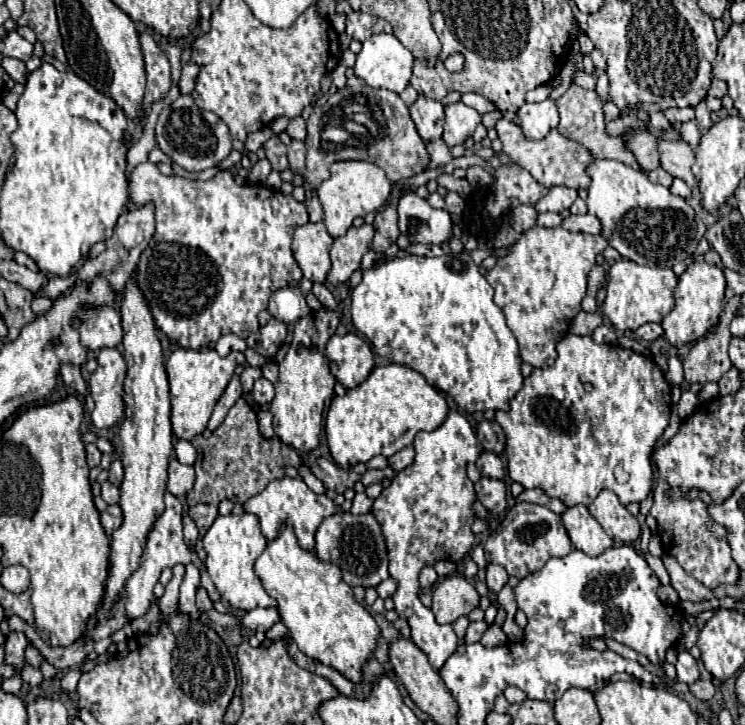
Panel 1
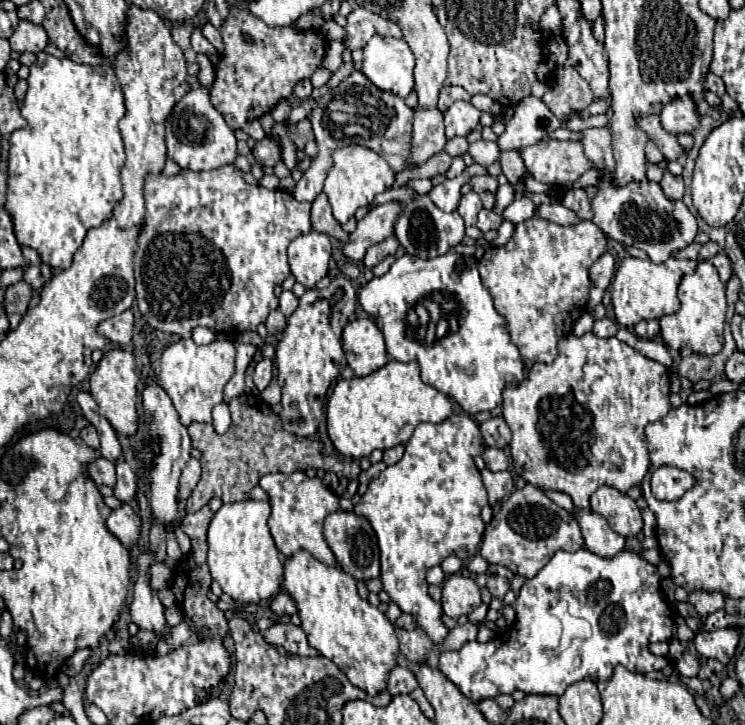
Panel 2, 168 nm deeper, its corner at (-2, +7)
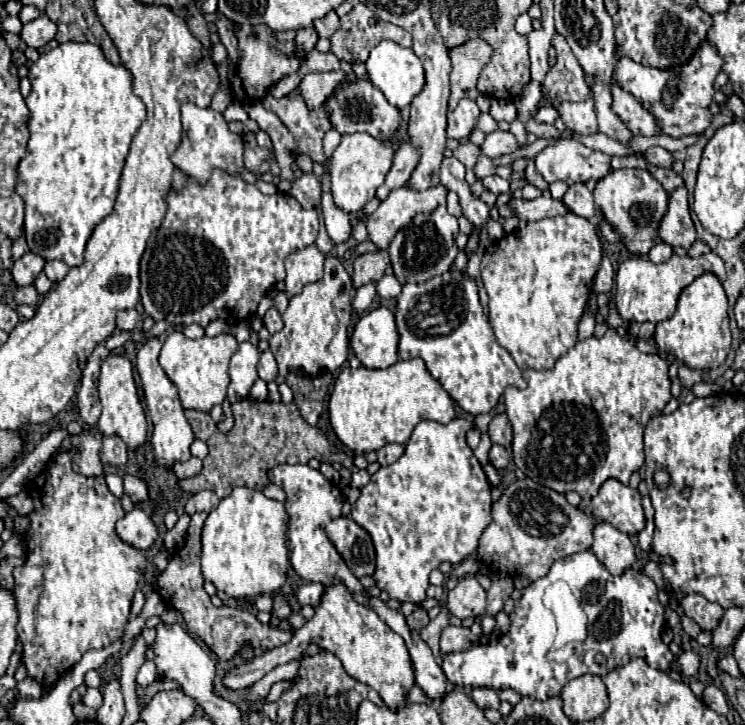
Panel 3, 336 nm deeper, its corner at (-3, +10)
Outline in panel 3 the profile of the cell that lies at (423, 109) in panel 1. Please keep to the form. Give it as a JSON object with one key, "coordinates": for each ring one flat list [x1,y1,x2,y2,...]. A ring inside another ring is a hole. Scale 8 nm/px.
{"coordinates":[[410,140,402,142,398,146,396,154,394,154,394,164,392,164,392,168,390,168,390,172,386,176,386,182,380,186,380,190,376,192,376,196,380,200,384,200,390,190,404,186,410,180,410,176,412,176,412,172,414,172,414,168,416,168,418,162,420,162,420,150,418,150,418,146,414,146]]}

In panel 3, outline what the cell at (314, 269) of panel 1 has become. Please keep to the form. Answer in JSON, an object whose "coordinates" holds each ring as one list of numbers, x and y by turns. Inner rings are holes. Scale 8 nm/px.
{"coordinates":[[316,244,306,246,306,248,296,250,290,256,286,256,288,298,300,294,306,284,320,280,320,274,324,270,324,260,326,260,326,256,316,248]]}

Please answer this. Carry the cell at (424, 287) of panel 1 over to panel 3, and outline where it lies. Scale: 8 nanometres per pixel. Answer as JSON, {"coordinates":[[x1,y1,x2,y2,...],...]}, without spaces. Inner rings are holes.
{"coordinates":[[450,268,448,272,432,276,420,284,406,282,396,298,394,318,400,334,398,356,402,360,414,356,422,358,430,376,442,384,442,388,452,396,454,402,458,402,464,412,472,416,490,412,498,404,498,398,506,386,526,386,522,370,516,366,510,352,496,342,490,318,480,304,478,282,472,276,464,276,464,272],[450,312,452,318,458,320,458,326,450,330,450,334,428,336,428,330,422,328,424,318]]}

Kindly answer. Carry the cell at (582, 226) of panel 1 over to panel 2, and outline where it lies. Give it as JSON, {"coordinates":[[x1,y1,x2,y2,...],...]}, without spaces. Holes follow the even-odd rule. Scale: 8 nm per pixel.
{"coordinates":[[541,203,541,205,537,205,535,215,541,217,541,219,559,223,559,225,575,225,575,223,579,223,579,217,571,209,563,207,561,203]]}

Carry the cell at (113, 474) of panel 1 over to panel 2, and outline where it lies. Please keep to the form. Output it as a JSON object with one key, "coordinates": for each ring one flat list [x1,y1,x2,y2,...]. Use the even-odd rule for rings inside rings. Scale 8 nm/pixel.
{"coordinates":[[117,461,117,483,115,483,115,497,123,503,135,499,137,493,137,477,125,461]]}

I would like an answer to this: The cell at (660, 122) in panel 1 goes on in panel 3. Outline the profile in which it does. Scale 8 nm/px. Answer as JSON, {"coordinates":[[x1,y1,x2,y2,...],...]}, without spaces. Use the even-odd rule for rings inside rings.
{"coordinates":[[708,42,700,48,700,54,688,62,688,66,680,66,680,70,652,70,648,66,640,66,630,58,620,58,616,66,616,80,624,90,630,90,656,118,662,132,672,138,682,138,688,134,702,134,712,120,708,110,714,96,714,78,720,72,720,56,716,48]]}

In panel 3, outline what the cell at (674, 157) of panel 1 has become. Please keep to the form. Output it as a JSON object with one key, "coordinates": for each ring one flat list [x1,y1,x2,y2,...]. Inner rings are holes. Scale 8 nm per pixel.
{"coordinates":[[616,86,612,90,612,96,614,96,612,110,624,120,624,124,628,126,628,130,632,134,640,134,640,136,660,134,660,126,656,124,654,116,632,94,628,94,628,92,620,90,620,86]]}

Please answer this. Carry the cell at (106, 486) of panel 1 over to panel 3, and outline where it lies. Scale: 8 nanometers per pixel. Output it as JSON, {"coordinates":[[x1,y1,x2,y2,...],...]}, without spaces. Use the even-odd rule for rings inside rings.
{"coordinates":[[78,434,72,436,72,448,78,454,78,474,104,476,104,466,100,462,102,440,92,438,92,434]]}

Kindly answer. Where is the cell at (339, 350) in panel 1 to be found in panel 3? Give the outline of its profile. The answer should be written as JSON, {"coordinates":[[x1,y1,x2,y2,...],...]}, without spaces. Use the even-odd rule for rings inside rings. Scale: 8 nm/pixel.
{"coordinates":[[376,308,364,314,352,332,350,348,366,368,388,368,398,360,398,334,394,314]]}

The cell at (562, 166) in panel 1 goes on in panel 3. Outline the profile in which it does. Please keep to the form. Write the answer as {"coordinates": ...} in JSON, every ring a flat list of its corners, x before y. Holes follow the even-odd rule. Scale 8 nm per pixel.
{"coordinates":[[556,140,554,146,548,146,548,148,544,148,542,152,536,154,536,172,548,184,562,180,570,186,570,184,576,184,576,182,586,182,590,178,600,180,610,172,610,156,604,154,604,152,598,152,598,150,590,150,576,140]]}

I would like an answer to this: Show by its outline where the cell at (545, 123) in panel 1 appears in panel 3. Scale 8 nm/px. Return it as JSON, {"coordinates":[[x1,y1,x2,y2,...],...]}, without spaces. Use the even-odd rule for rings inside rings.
{"coordinates":[[494,130,490,134,486,134,486,140,482,144,482,152,488,158,500,158,504,154,512,154,518,148,518,140,512,132,504,132,504,130]]}

